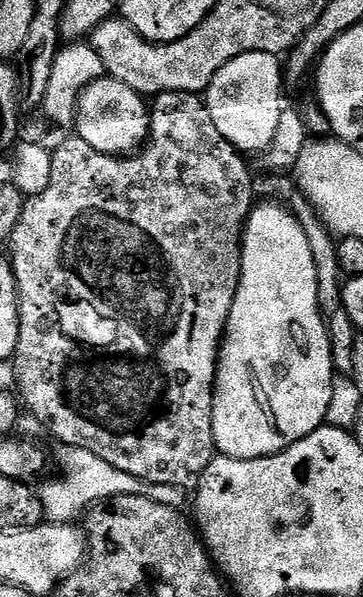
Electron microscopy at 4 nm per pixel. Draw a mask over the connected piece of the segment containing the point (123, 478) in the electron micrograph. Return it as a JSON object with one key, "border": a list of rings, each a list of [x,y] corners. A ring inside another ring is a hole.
{"border":[[[61,447],[60,464],[64,467],[64,477],[52,480],[49,484],[39,485],[40,501],[45,521],[49,524],[71,524],[79,521],[93,504],[100,504],[115,496],[145,496],[150,502],[162,502],[162,506],[183,509],[185,489],[166,486],[165,484],[146,484],[98,458],[98,454],[90,454],[90,450]]]}

